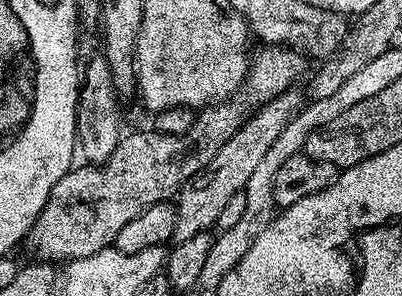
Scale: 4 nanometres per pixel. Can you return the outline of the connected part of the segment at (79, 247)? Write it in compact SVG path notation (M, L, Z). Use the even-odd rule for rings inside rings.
M262 46L253 53L250 61L250 70L246 74L246 82L240 89L239 98L223 100L221 104L211 104L209 108L203 108L197 113L192 122L192 130L188 130L182 136L165 136L153 130L147 132L134 132L131 136L123 135L118 141L116 150L107 158L104 164L97 166L71 167L70 171L52 186L52 194L40 210L36 222L31 226L24 244L35 252L37 259L42 262L69 262L88 258L88 254L96 254L100 250L113 245L116 234L127 222L132 222L136 214L148 210L148 206L156 206L163 202L170 202L181 192L182 187L198 172L204 171L216 158L220 146L240 130L248 117L255 110L262 107L272 98L276 98L281 92L287 92L295 87L294 79L302 68L303 57L293 50L287 50L282 46Z

